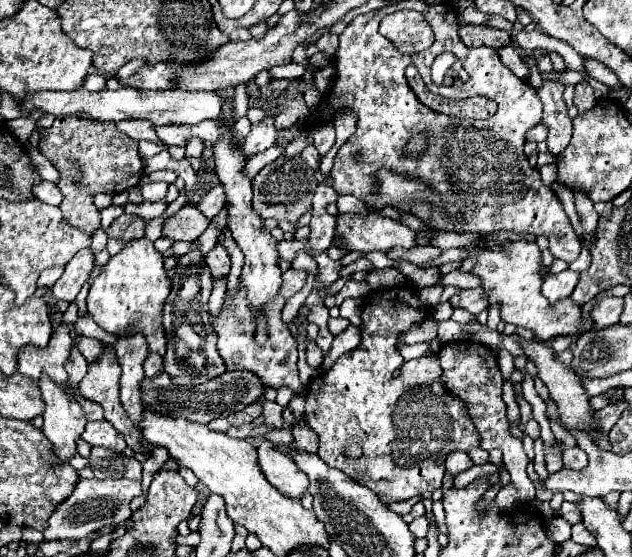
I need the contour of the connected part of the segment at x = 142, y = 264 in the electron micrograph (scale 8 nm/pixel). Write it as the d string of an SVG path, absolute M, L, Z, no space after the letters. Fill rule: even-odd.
M147 237L129 241L125 249L103 265L101 275L91 283L87 295L87 311L93 315L99 327L117 339L141 333L147 339L149 353L165 357L167 337L163 331L163 305L171 293L171 281L163 269L163 255L155 251Z

